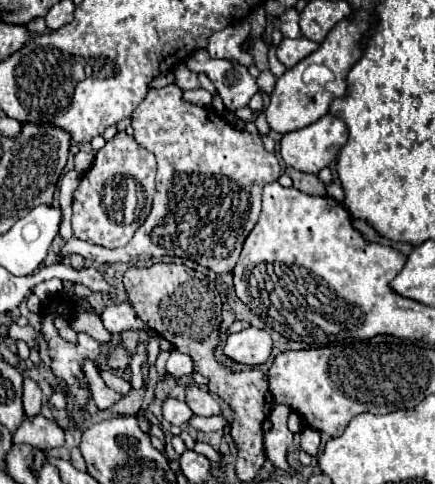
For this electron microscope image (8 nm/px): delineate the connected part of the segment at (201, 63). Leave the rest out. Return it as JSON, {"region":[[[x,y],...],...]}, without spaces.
{"region":[[[205,49],[193,51],[187,59],[187,67],[195,73],[207,73],[229,113],[245,107],[251,97],[259,91],[255,79],[249,75],[247,67],[225,61],[225,59],[211,59]]]}

